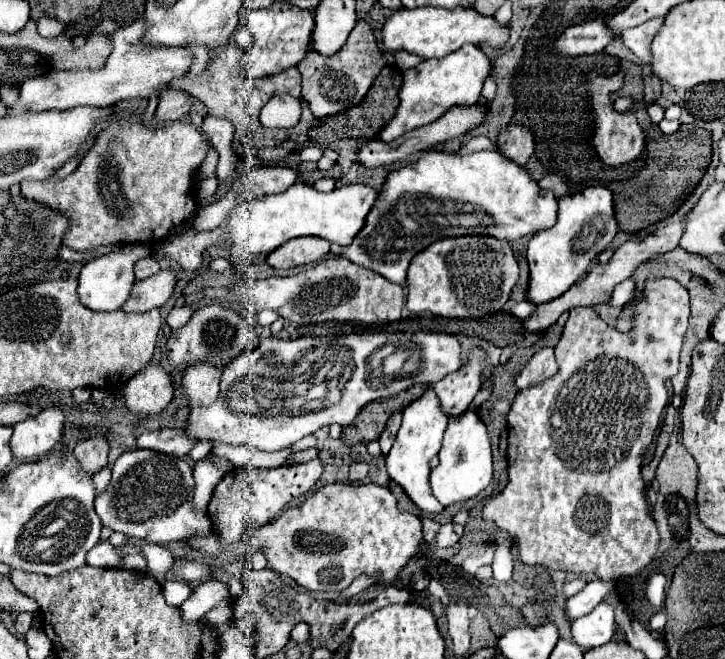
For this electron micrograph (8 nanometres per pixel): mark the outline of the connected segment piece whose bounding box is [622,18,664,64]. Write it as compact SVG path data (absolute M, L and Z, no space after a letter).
M654 18L644 22L642 26L636 28L628 28L626 32L622 32L622 42L646 64L650 64L650 44L654 40L654 36L660 32L664 20L662 18Z

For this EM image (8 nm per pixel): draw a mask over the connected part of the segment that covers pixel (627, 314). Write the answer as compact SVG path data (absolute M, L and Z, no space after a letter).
M624 306L618 316L618 322L615 323L615 328L620 330L620 332L628 332L634 326L633 316L634 312L630 309L630 306Z

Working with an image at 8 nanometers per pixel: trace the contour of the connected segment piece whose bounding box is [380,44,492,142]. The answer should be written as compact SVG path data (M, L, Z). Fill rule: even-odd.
M466 44L444 58L424 60L418 68L404 72L404 84L400 88L400 106L394 120L380 132L384 142L392 142L412 128L426 126L444 116L454 106L474 106L480 100L482 84L490 76L490 58L474 44Z

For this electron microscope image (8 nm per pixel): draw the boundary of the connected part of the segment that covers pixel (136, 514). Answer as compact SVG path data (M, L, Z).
M136 448L136 450L126 450L116 460L108 488L104 490L102 496L96 498L96 512L102 524L112 528L114 532L122 532L134 538L144 538L156 544L166 544L166 542L196 536L196 534L206 536L212 530L208 512L194 512L192 498L194 498L194 476L192 476L192 468L184 460L168 456L168 454L158 454L154 450Z

